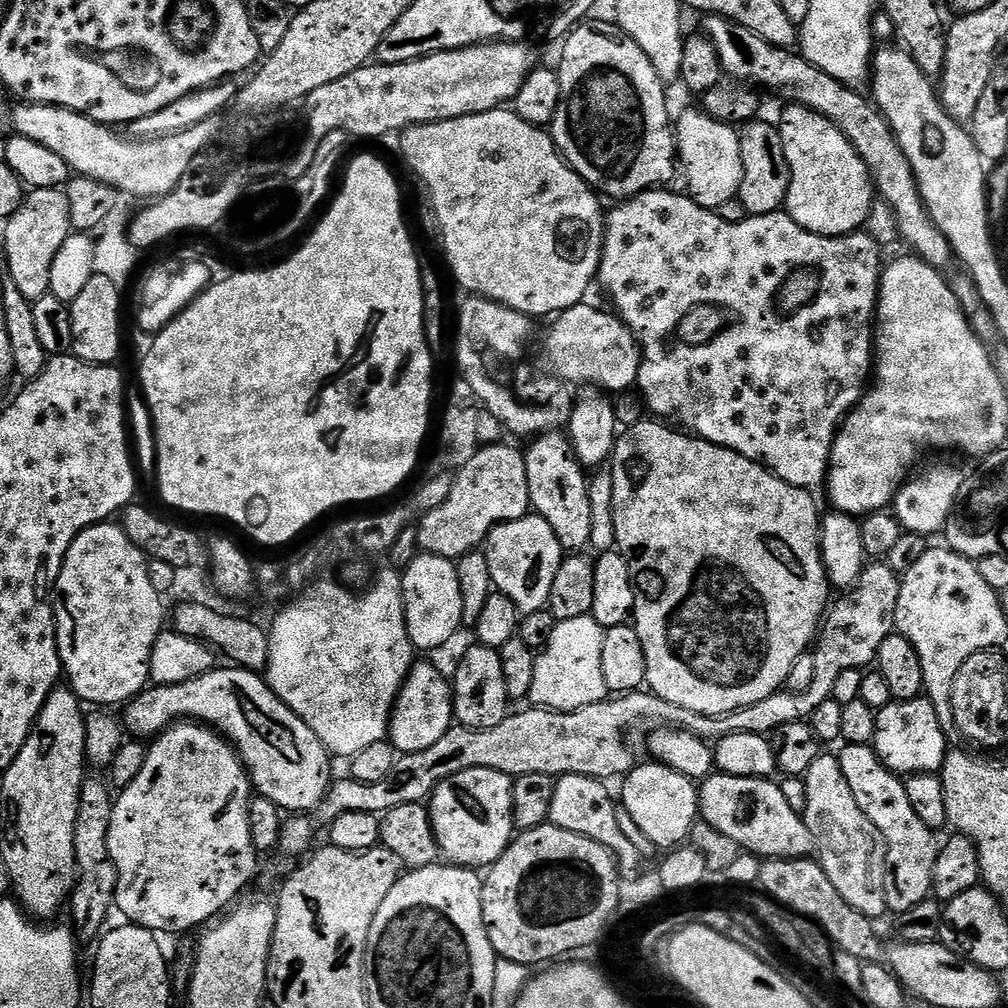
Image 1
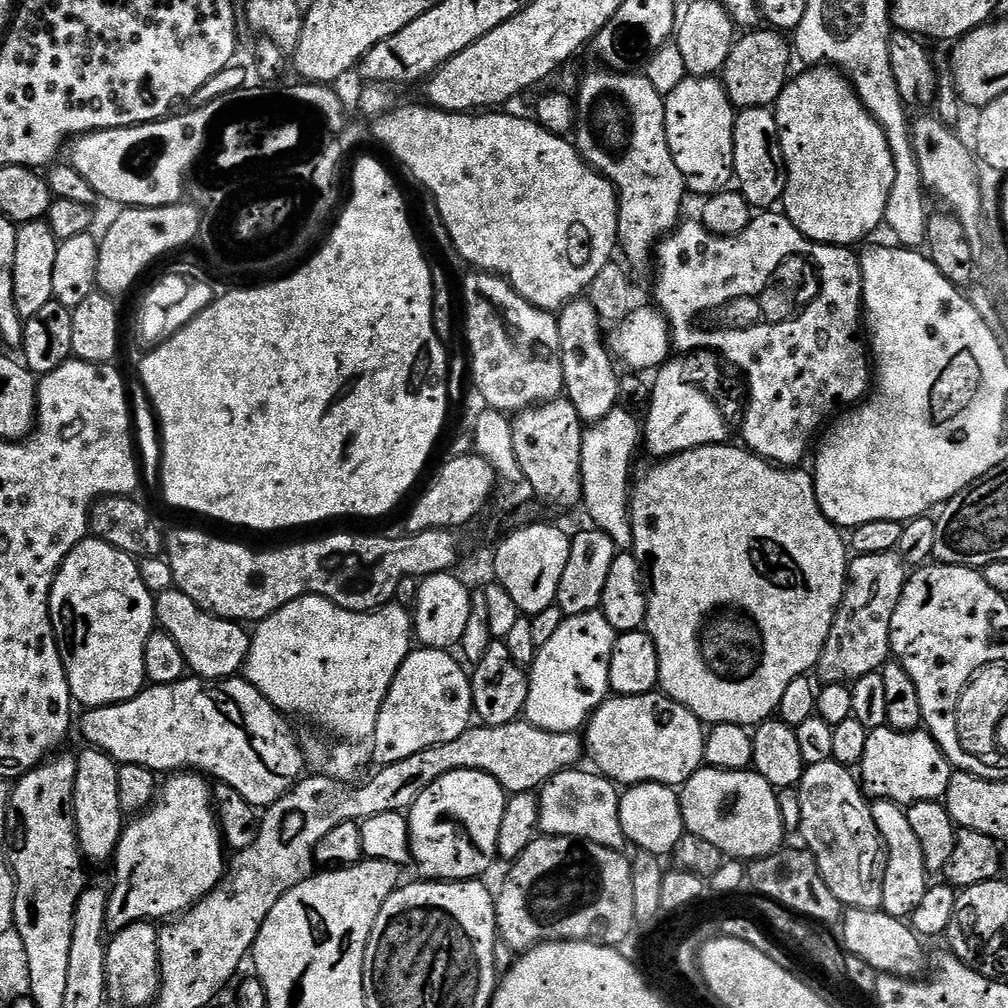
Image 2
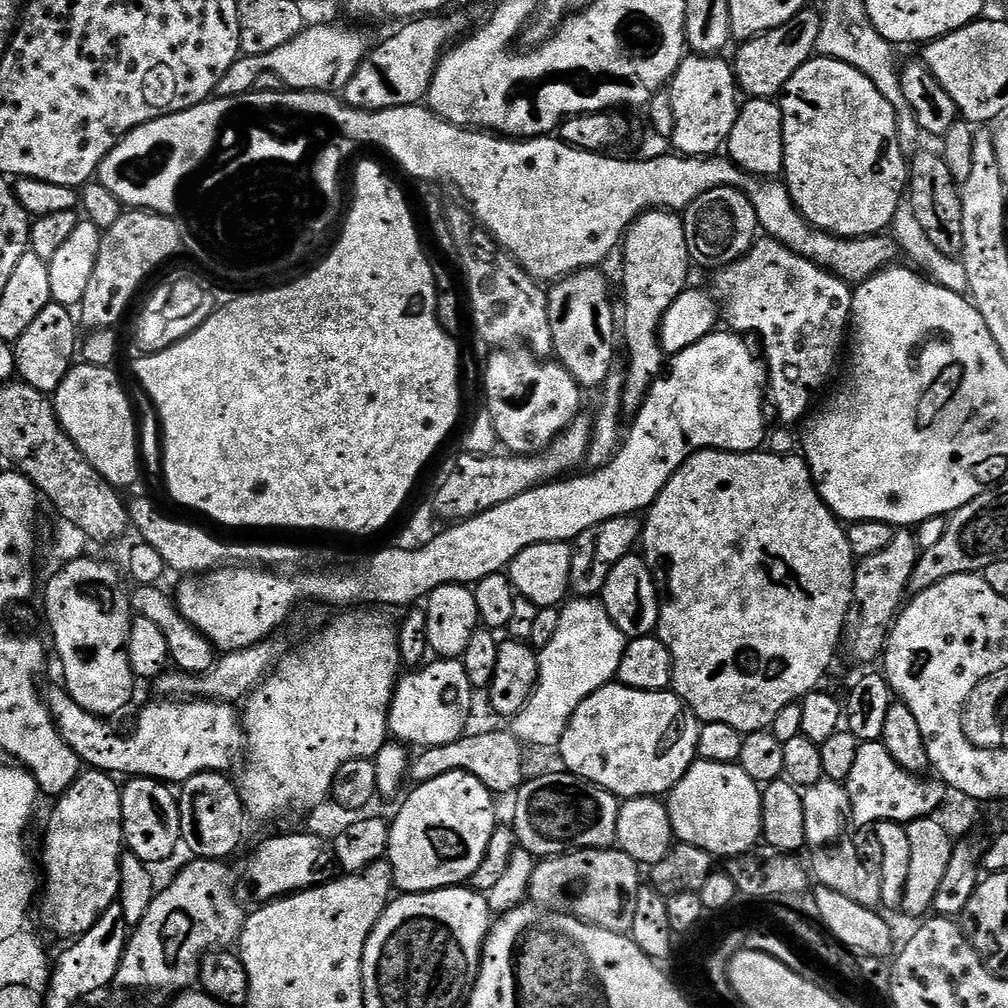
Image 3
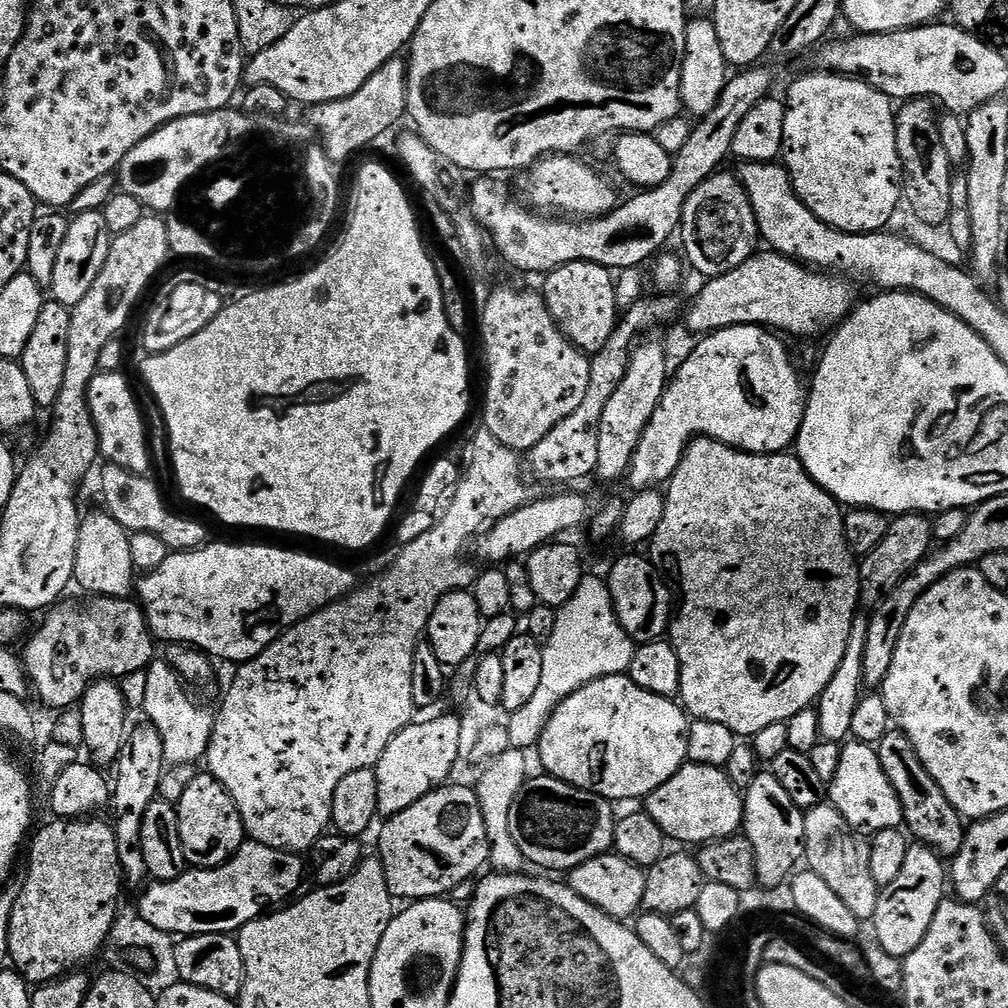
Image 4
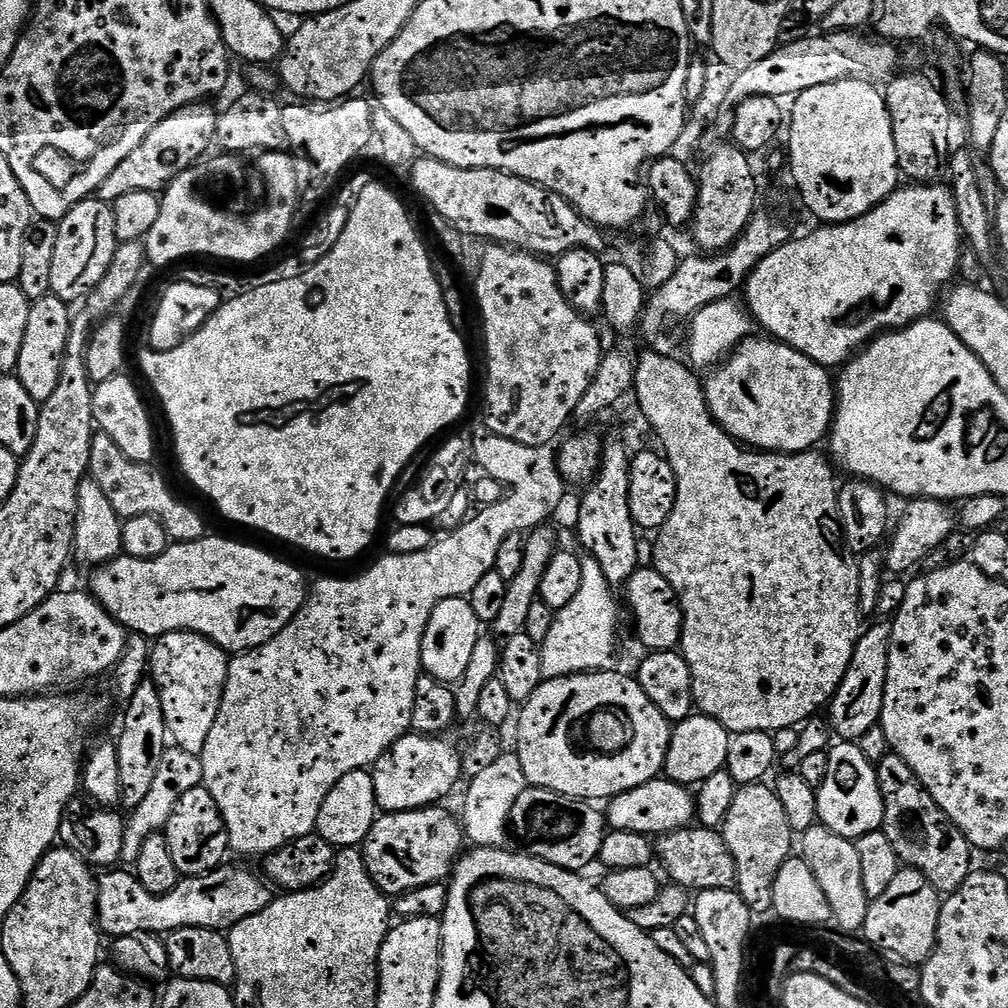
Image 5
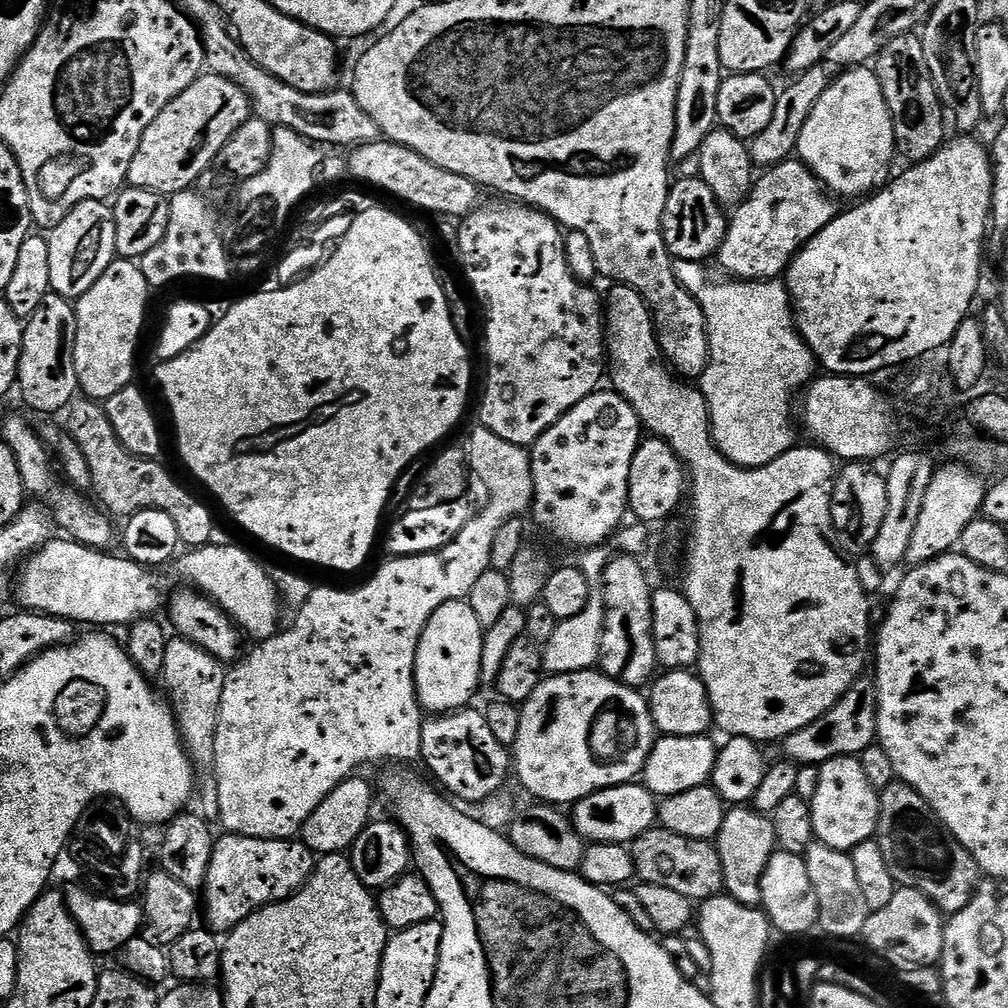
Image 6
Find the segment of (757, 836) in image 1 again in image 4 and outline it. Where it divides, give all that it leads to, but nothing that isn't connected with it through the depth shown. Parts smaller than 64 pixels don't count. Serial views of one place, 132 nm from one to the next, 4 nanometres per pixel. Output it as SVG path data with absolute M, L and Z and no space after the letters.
M688 762L676 771L674 778L662 782L658 790L646 797L646 811L654 822L658 822L669 841L681 840L684 844L699 846L709 840L725 840L741 831L744 797L741 789L730 782L724 768Z

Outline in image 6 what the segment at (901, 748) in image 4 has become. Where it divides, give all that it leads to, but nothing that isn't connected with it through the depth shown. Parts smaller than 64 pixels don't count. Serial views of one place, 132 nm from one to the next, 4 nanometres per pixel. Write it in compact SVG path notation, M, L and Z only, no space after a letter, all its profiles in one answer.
M893 782L879 789L879 794L880 821L875 839L882 846L882 854L886 854L886 866L890 866L897 885L918 890L941 913L951 914L965 908L982 880L980 867L972 855L948 833L934 810L930 810L926 798L909 784Z

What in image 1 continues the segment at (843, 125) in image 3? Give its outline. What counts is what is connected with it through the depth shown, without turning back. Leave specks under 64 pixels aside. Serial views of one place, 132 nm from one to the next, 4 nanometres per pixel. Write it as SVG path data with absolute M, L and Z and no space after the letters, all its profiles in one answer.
M789 103L778 119L782 150L790 170L786 211L793 222L819 236L848 236L865 227L872 212L874 185L866 162L822 114Z

